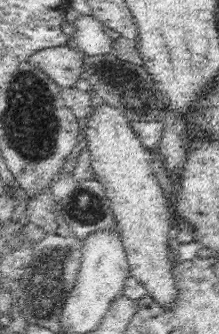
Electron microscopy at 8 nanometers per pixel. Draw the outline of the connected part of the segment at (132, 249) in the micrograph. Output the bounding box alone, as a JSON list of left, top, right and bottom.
[82,103,178,306]

